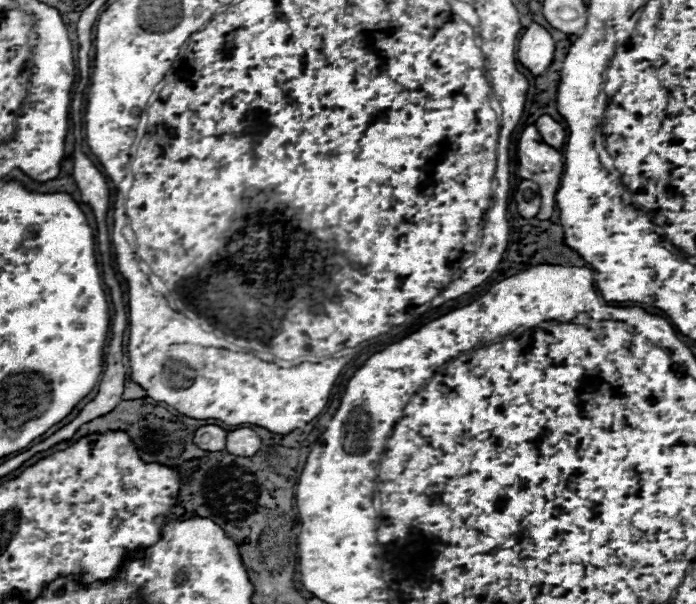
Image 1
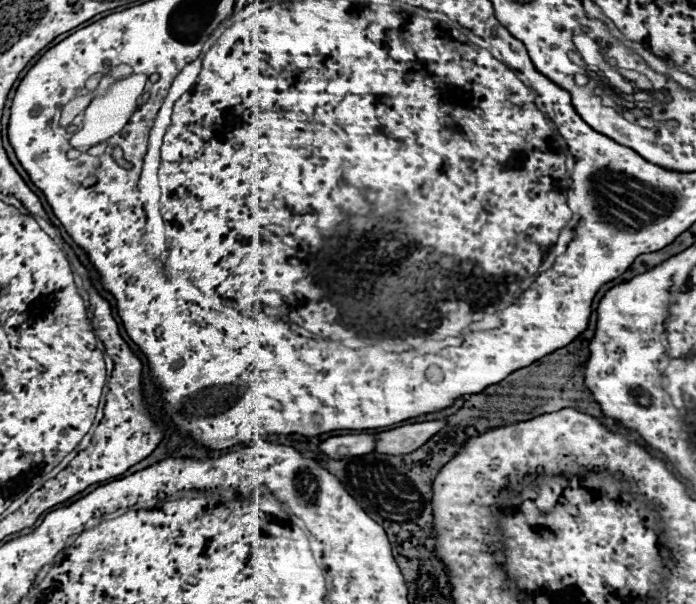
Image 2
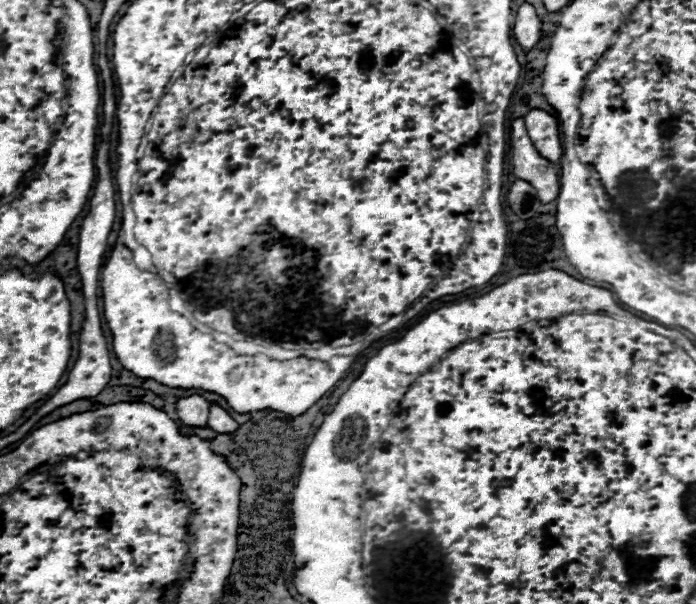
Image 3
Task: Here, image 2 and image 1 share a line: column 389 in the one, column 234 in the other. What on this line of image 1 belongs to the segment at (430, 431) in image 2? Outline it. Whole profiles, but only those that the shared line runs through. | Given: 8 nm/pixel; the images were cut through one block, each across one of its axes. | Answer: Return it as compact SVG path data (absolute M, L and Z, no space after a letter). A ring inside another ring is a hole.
M238 428L228 432L226 438L226 452L232 452L236 456L252 456L262 448L262 440L256 436L250 428Z

